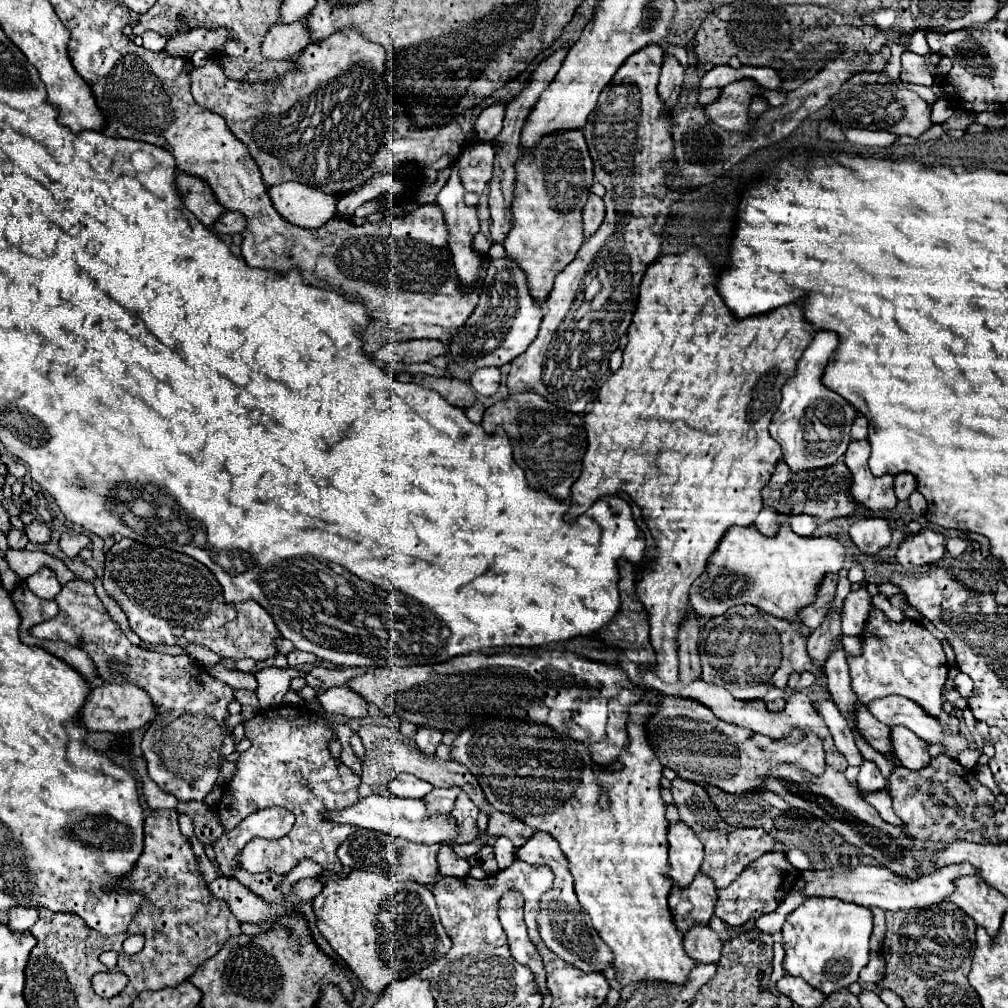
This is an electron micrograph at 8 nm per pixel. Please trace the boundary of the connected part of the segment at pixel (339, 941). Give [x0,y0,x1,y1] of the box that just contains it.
[311,870,453,994]

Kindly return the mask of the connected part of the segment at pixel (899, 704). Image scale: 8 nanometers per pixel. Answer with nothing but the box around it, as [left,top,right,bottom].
[867,694,971,758]

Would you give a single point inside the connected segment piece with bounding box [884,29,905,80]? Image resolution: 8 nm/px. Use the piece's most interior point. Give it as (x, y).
(892, 70)

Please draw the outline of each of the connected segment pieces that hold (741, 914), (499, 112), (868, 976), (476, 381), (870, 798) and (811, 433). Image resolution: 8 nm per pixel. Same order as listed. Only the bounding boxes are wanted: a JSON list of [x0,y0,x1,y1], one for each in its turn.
[[715,852,799,926],[475,104,507,142],[861,952,885,982],[471,368,501,396],[863,790,901,826],[769,330,857,472]]

